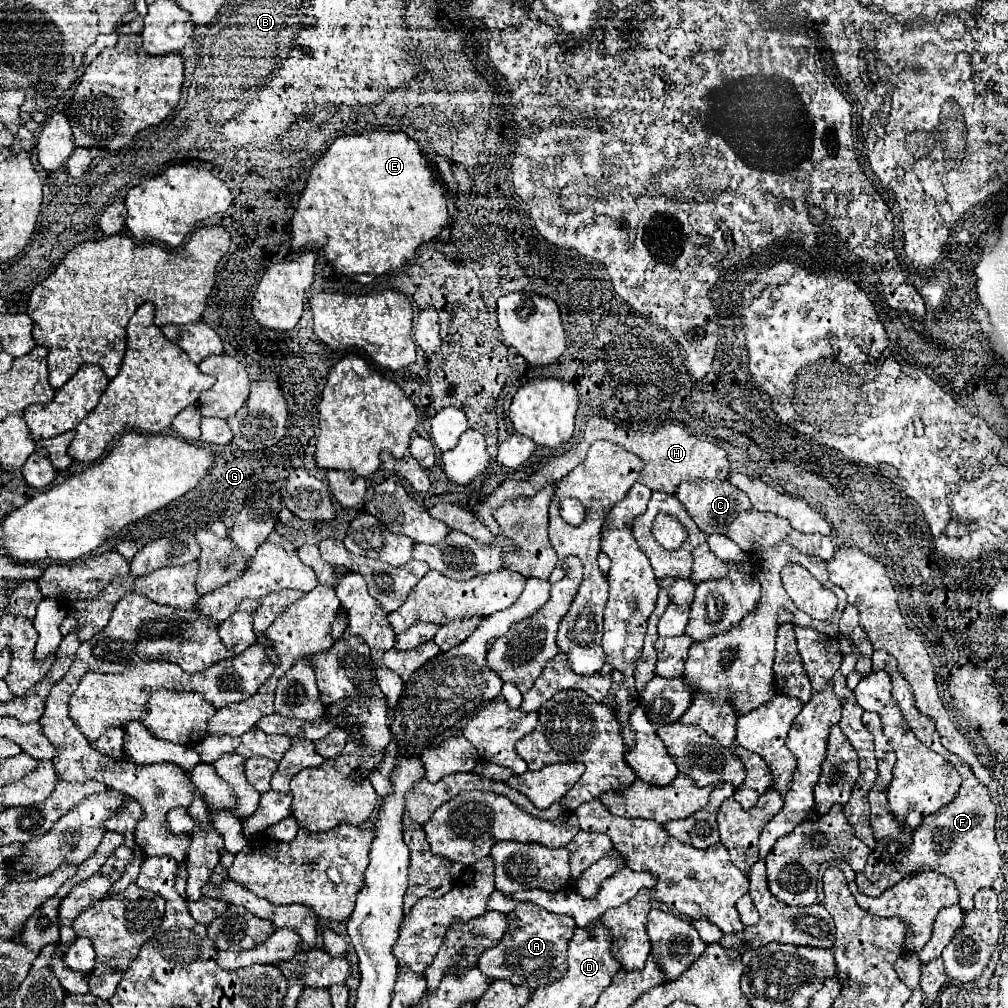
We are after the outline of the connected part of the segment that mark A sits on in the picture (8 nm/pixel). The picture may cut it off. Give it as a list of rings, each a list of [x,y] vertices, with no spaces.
[[[520,902],[520,906],[516,906],[516,910],[508,916],[514,920],[514,924],[510,924],[510,930],[494,948],[486,950],[480,956],[478,968],[482,974],[486,974],[490,980],[502,978],[512,984],[528,986],[532,990],[558,980],[566,970],[566,948],[574,934],[574,918],[552,914],[542,906],[530,902]]]

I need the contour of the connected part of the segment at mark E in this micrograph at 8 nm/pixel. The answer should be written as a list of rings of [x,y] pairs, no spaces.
[[[370,130],[370,132],[362,132],[362,134],[344,134],[344,136],[338,136],[330,144],[330,148],[312,166],[312,170],[308,174],[308,180],[306,180],[306,186],[304,186],[304,190],[300,194],[302,194],[302,204],[300,204],[300,208],[296,208],[296,212],[292,216],[292,222],[290,222],[290,250],[298,250],[304,244],[316,242],[316,244],[320,244],[324,248],[326,258],[334,266],[334,270],[338,270],[339,273],[361,284],[370,284],[376,276],[386,274],[388,270],[394,270],[394,268],[402,266],[404,262],[408,262],[414,256],[414,250],[422,242],[428,242],[428,240],[436,238],[442,232],[442,228],[446,228],[450,224],[450,214],[448,214],[448,208],[446,208],[444,188],[442,188],[442,184],[438,184],[434,180],[434,176],[430,172],[430,166],[428,166],[426,158],[420,152],[418,142],[412,140],[412,138],[408,138],[404,132]]]

